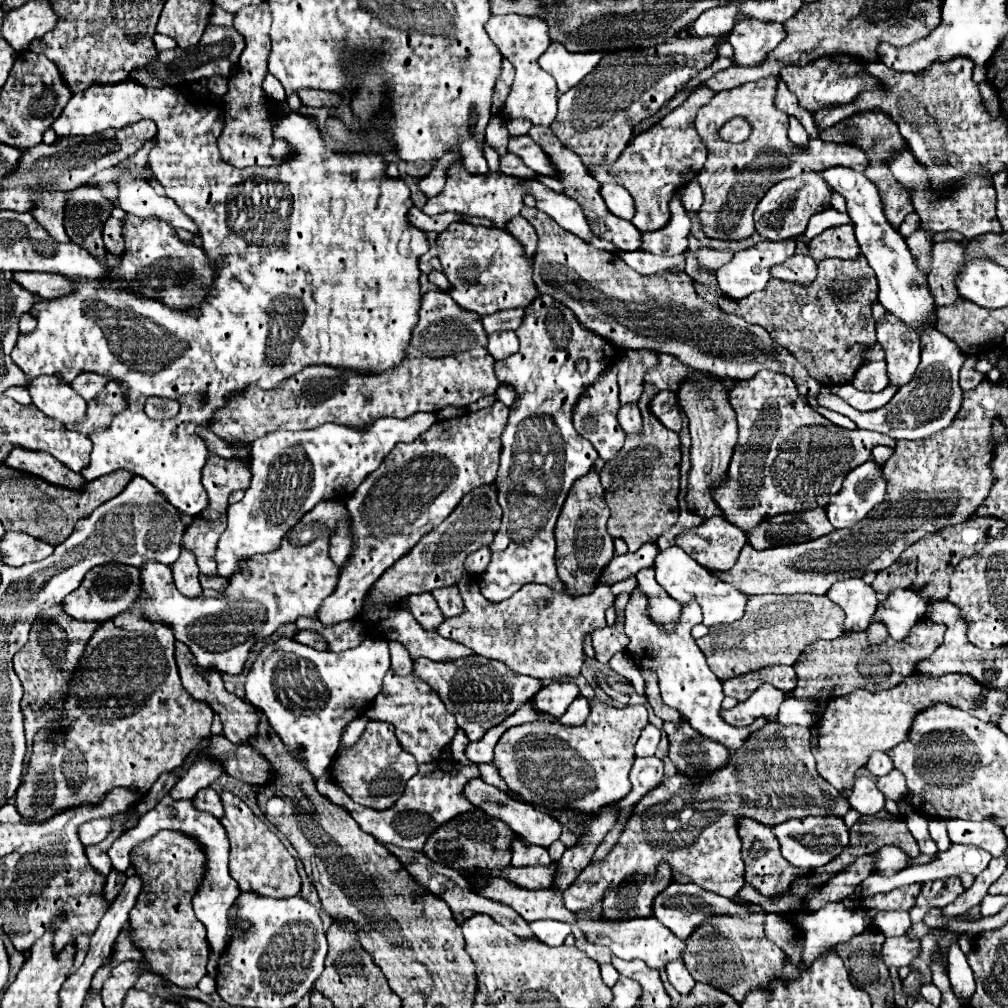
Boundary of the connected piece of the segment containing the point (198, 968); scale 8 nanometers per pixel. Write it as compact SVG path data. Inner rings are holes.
M164 830L134 846L130 858L136 866L136 874L142 874L146 884L130 912L132 940L144 950L150 968L156 974L164 974L170 984L178 988L198 986L200 978L206 976L210 954L206 926L196 918L192 908L192 898L198 892L208 864L202 846L182 832Z

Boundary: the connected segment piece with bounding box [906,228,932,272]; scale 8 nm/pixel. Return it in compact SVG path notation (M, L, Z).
M920 228L906 238L908 248L912 248L912 256L916 256L916 262L926 268L928 272L928 264L930 264L930 240L932 234L930 232L920 232Z

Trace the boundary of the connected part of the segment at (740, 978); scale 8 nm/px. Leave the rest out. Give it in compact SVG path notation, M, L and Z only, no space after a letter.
M750 904L750 908L754 912L750 920L730 920L728 916L720 916L712 920L712 924L704 924L704 928L698 928L688 938L688 952L684 952L684 964L696 982L712 984L738 1002L744 1002L754 990L770 990L776 980L788 980L782 970L782 966L786 966L784 952L764 938L764 910L756 904Z

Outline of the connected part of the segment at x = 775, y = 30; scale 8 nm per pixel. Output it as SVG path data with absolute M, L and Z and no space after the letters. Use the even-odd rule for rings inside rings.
M740 20L728 36L728 42L734 48L732 66L748 66L748 68L762 66L768 54L780 44L782 38L784 38L782 24Z

